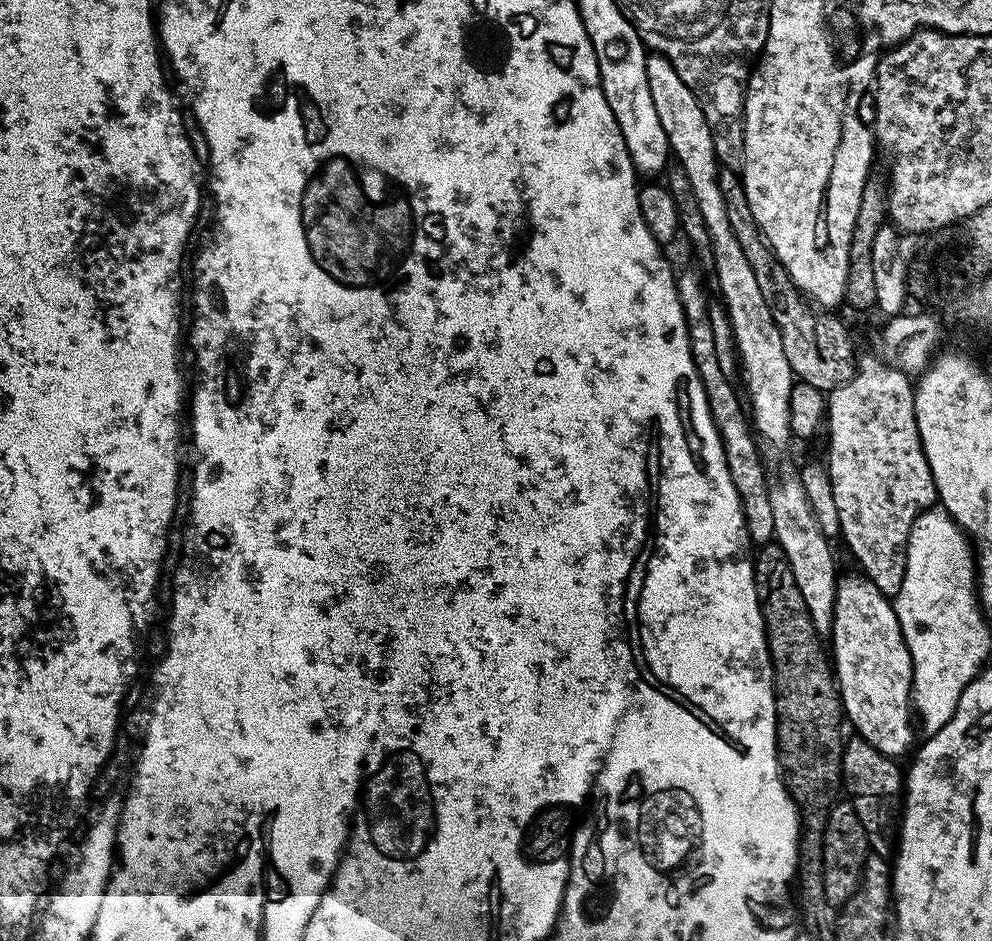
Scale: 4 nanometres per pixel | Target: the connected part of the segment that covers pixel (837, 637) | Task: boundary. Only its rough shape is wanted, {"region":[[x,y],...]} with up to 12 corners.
{"region":[[836,582],[830,664],[855,735],[911,749],[912,659],[893,601]]}

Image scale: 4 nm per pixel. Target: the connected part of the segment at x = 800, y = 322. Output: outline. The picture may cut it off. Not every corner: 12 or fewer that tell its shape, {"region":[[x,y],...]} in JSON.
{"region":[[721,167],[734,238],[782,334],[793,377],[825,394],[858,367],[836,314],[794,286],[754,222],[741,177]]}

